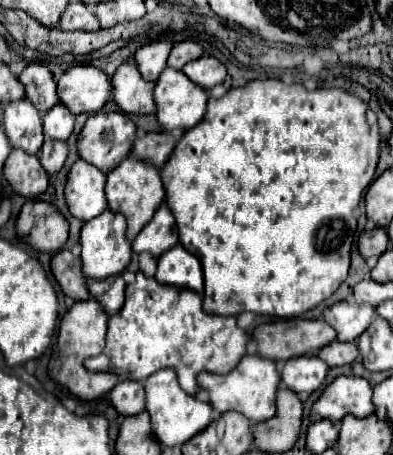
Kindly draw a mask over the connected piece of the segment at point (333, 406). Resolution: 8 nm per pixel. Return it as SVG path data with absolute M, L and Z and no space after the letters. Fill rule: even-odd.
M358 376L334 378L310 410L310 416L326 418L332 424L338 424L346 414L354 414L360 418L374 414L372 386L368 384L368 380Z

